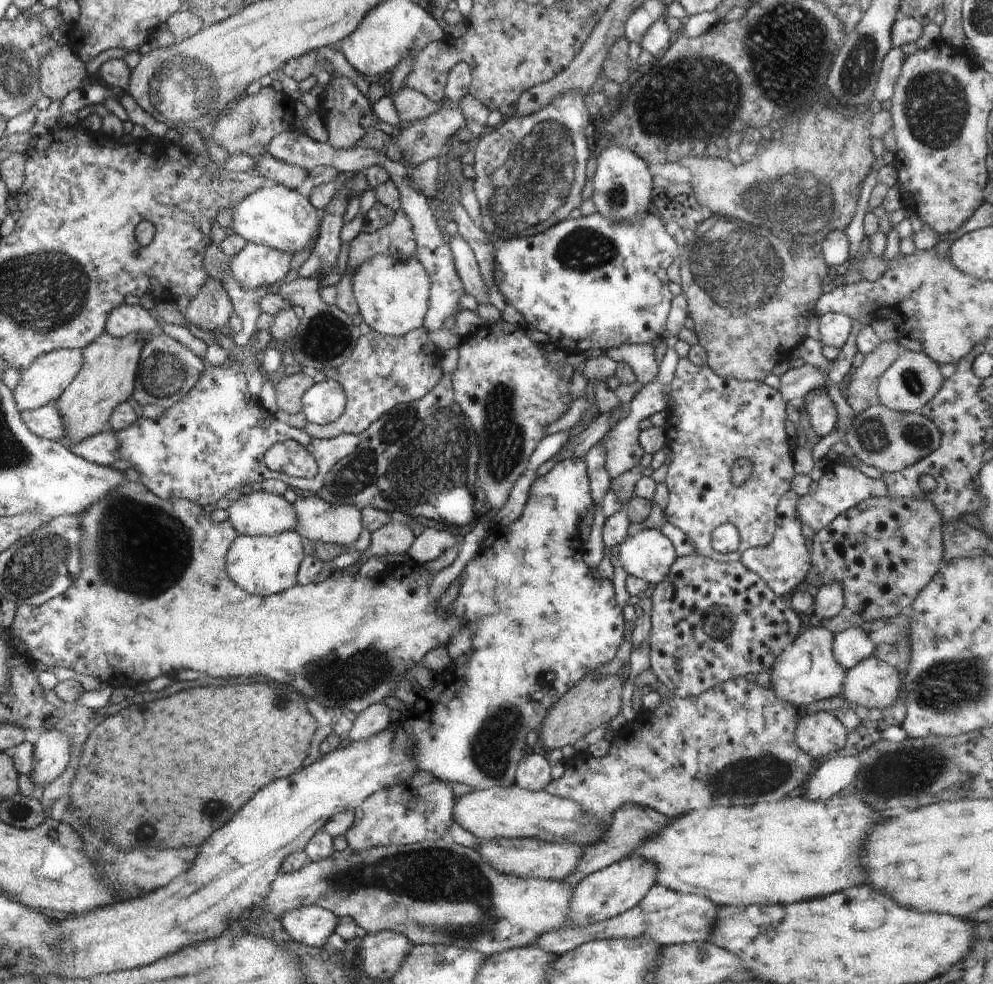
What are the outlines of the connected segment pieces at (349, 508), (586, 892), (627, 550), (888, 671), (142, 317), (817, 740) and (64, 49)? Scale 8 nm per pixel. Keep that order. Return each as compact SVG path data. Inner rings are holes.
M316 494L299 496L293 507L300 518L295 531L312 542L350 547L362 532L361 510L354 505L330 505Z
M628 856L604 867L601 871L593 872L573 888L568 927L585 927L630 910L633 906L640 904L648 890L656 884L656 880L656 866L652 861L642 857Z
M646 529L624 539L618 558L628 575L657 585L669 574L678 556L673 541L660 529Z
M870 655L847 671L840 696L868 710L871 708L886 709L894 704L898 696L902 695L902 672L902 667L893 667L875 655Z
M122 304L110 314L105 324L105 333L117 338L132 334L148 342L154 338L152 332L158 328L158 324L144 307Z
M819 711L800 716L795 730L795 741L813 759L824 758L844 748L849 731L833 712Z
M58 45L41 64L41 89L50 100L62 100L69 92L86 88L91 74L87 62L72 52L70 46Z

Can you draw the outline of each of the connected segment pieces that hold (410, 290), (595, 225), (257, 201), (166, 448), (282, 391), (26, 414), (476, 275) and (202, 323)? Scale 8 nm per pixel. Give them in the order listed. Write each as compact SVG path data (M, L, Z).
M378 253L364 261L353 273L354 298L363 322L372 330L381 335L401 337L424 326L432 282L415 254L409 259L398 261L393 256Z
M596 212L590 216L578 217L572 219L568 217L550 226L550 232L536 232L534 236L516 237L504 234L493 237L487 234L493 244L493 252L496 253L496 282L500 292L505 296L506 304L512 305L518 309L519 313L525 318L526 326L536 328L544 334L548 334L550 342L559 345L567 353L572 351L586 352L586 350L604 350L625 346L625 344L655 344L658 340L665 337L666 334L666 316L669 316L668 310L672 300L672 294L668 290L668 278L666 278L666 270L668 266L676 260L676 242L674 238L666 232L665 223L655 213L646 214L634 221L610 221L609 218L602 216Z
M270 183L248 195L233 209L233 221L229 229L247 243L266 245L271 249L290 253L302 252L313 247L320 235L322 214L314 204L294 189Z
M226 359L220 366L206 362L208 368L200 382L184 398L165 409L162 416L154 419L138 417L132 426L116 432L120 458L140 472L139 482L156 496L164 500L186 499L204 507L216 504L234 488L240 490L242 486L264 482L268 478L282 480L287 486L304 492L316 493L322 490L325 476L332 466L358 446L359 435L346 433L331 439L315 439L306 434L305 429L296 430L278 422L262 405L262 400L250 394L240 362Z
M300 371L289 376L280 375L275 382L275 401L278 404L278 408L288 414L302 412L304 407L302 399L305 392L313 384L312 373L308 371Z
M45 404L31 411L24 411L21 416L28 427L39 437L51 441L62 441L65 426L57 404Z
M460 236L451 238L450 248L454 256L454 263L466 294L471 294L479 304L488 304L489 288L483 281L476 257L468 243Z
M218 279L207 280L198 294L189 300L185 314L189 324L202 329L220 330L232 316L232 302Z

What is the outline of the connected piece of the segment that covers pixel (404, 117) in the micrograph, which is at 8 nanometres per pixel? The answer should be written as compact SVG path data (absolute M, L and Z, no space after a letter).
M402 87L394 93L393 91L389 93L402 126L430 116L441 105L441 102L431 101L427 96L410 87Z

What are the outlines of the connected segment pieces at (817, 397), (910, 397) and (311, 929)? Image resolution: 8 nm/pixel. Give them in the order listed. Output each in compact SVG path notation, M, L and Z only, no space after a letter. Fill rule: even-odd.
M816 388L816 390L810 392L810 394L813 394L811 399L806 400L805 398L805 411L810 426L822 438L835 430L838 418L836 406L832 403L830 395L824 391L820 393L820 390L822 388Z
M903 350L900 356L882 373L877 386L877 397L884 406L893 411L918 413L942 388L944 377L935 363L922 351Z
M316 905L295 908L288 914L282 915L280 919L294 943L318 948L325 946L326 939L332 932L335 932L338 924L338 916L336 914Z

